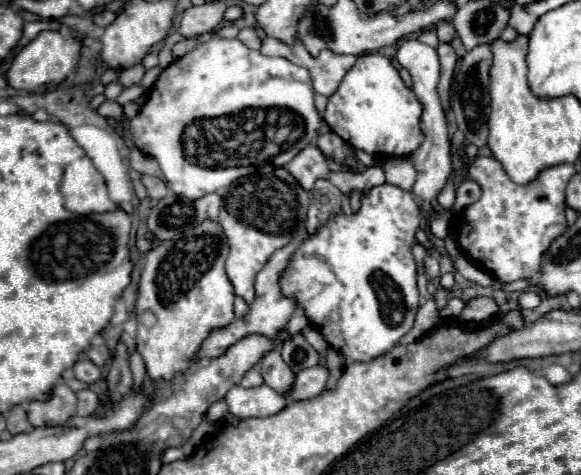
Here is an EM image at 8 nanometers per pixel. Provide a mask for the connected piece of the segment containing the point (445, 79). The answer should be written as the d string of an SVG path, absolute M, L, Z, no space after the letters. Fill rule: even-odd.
M440 44L438 46L438 56L440 56L440 82L438 82L438 92L444 110L448 110L448 90L450 90L450 80L456 68L456 52L450 44Z

